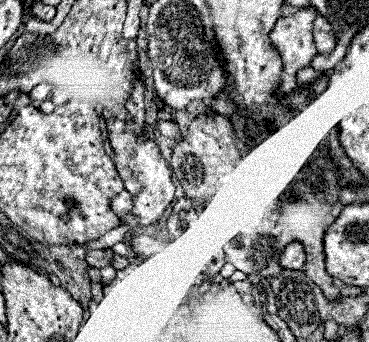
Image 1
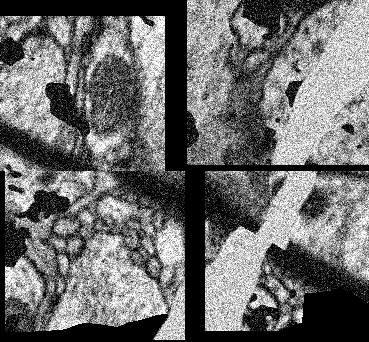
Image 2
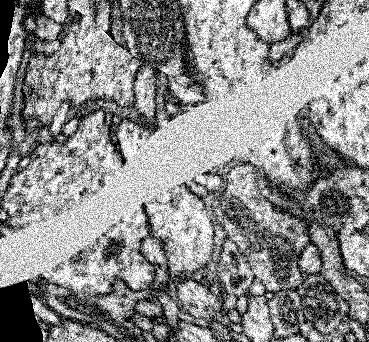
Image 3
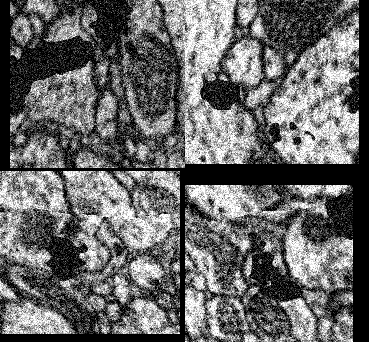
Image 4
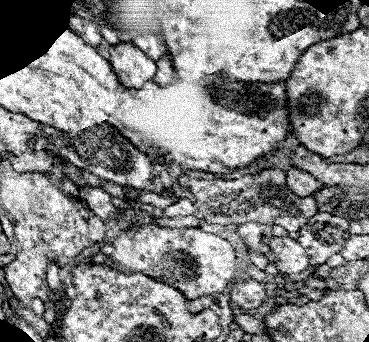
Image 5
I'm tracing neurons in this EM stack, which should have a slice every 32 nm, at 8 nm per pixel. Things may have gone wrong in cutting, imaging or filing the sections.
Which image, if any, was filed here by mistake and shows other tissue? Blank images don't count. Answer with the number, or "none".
none

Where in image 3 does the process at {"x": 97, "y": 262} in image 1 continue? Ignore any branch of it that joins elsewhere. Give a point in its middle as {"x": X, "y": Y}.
{"x": 151, "y": 308}

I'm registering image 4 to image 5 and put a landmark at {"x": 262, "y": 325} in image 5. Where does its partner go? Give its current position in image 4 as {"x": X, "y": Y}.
{"x": 128, "y": 304}

